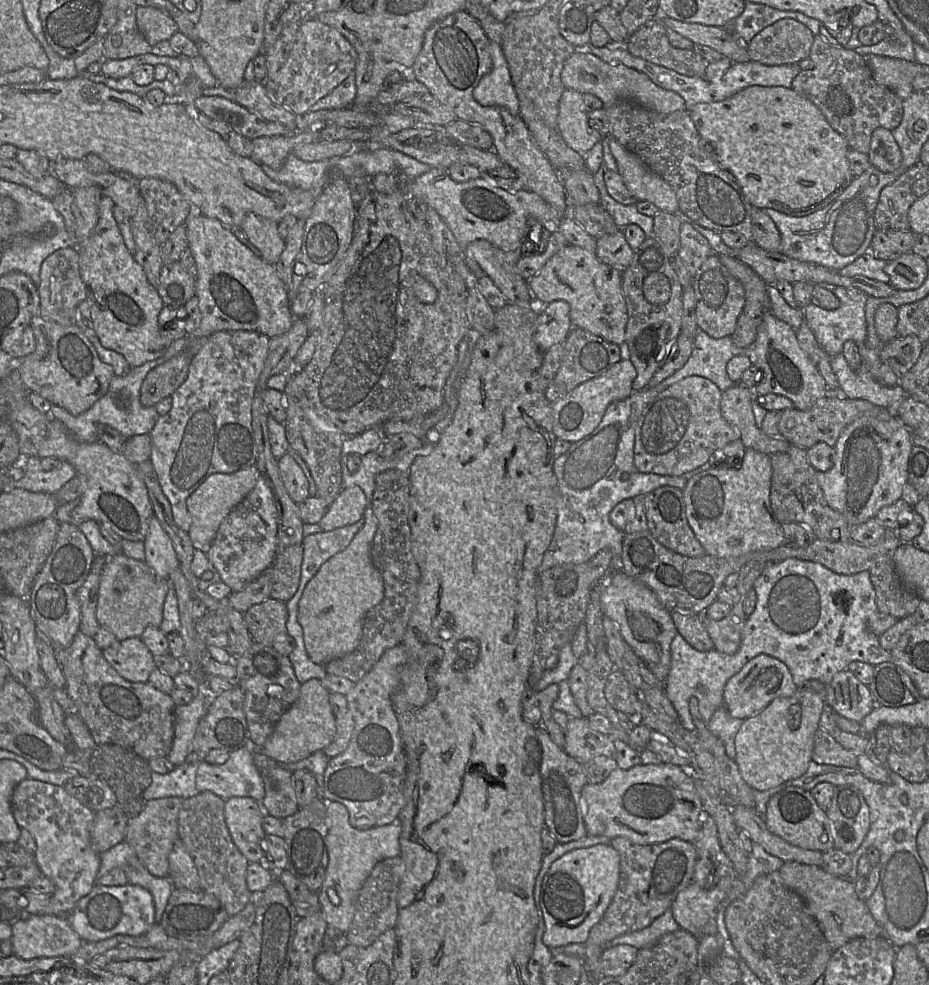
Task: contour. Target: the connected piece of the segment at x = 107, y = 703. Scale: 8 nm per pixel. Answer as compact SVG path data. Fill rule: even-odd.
M79 631L67 647L53 647L66 680L73 710L91 732L96 744L116 744L149 761L167 757L174 739L174 709L170 694L149 682L123 678L104 658L93 638Z

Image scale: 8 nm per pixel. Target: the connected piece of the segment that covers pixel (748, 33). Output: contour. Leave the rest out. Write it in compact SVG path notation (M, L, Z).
M746 2L744 11L730 26L734 35L744 44L760 31L783 18L795 19L804 24L813 35L820 35L821 22L798 11L778 10L768 5Z

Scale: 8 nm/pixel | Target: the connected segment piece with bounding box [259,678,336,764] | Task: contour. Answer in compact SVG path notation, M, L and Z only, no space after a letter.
M317 678L303 683L298 699L282 714L272 734L259 749L270 758L284 764L303 760L330 745L336 734L336 722L329 693Z

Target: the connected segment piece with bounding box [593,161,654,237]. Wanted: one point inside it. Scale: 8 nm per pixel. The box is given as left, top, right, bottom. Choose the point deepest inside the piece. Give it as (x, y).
(623, 215)

